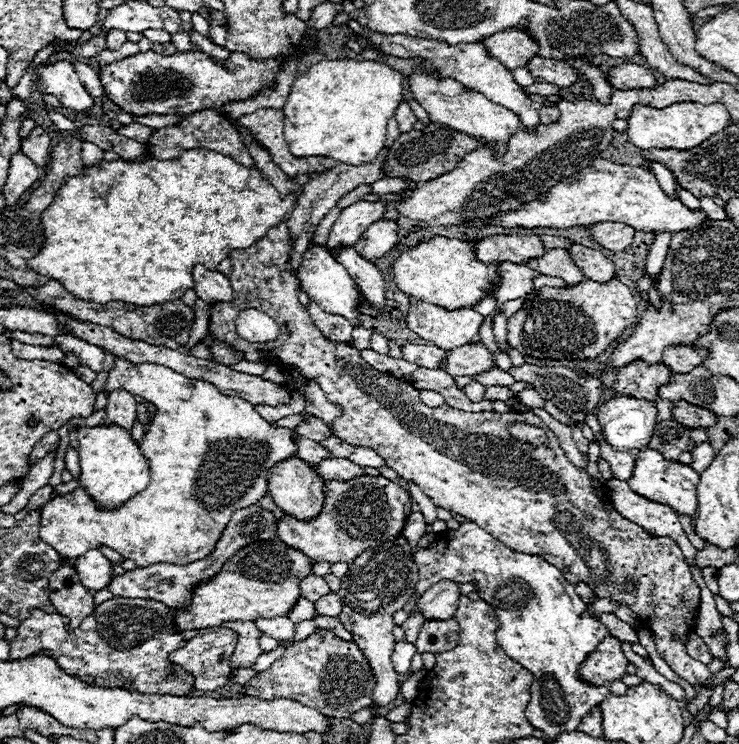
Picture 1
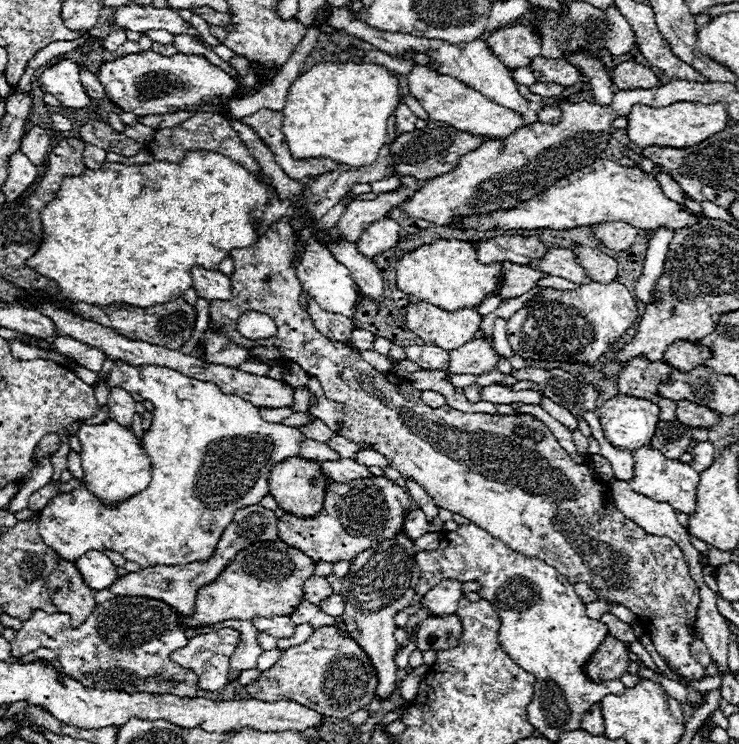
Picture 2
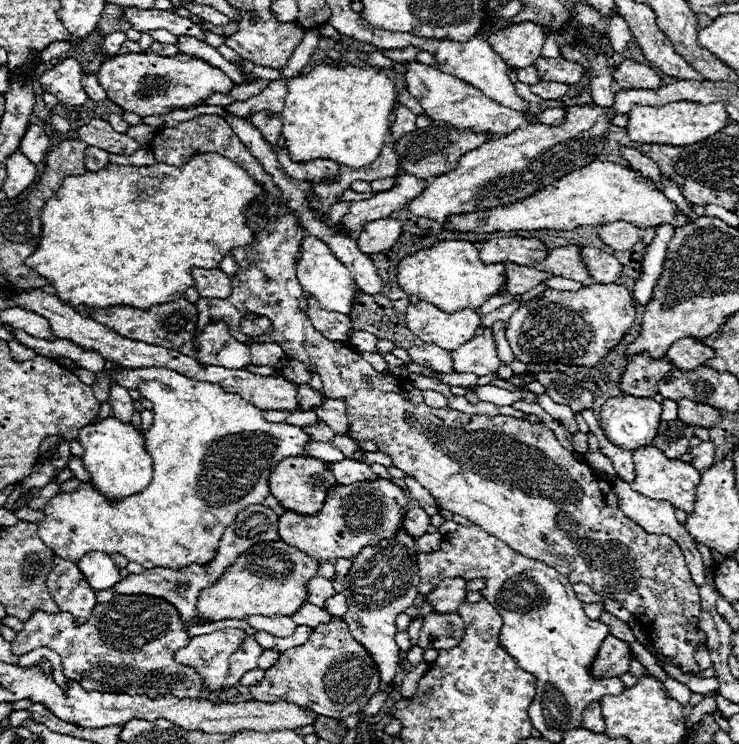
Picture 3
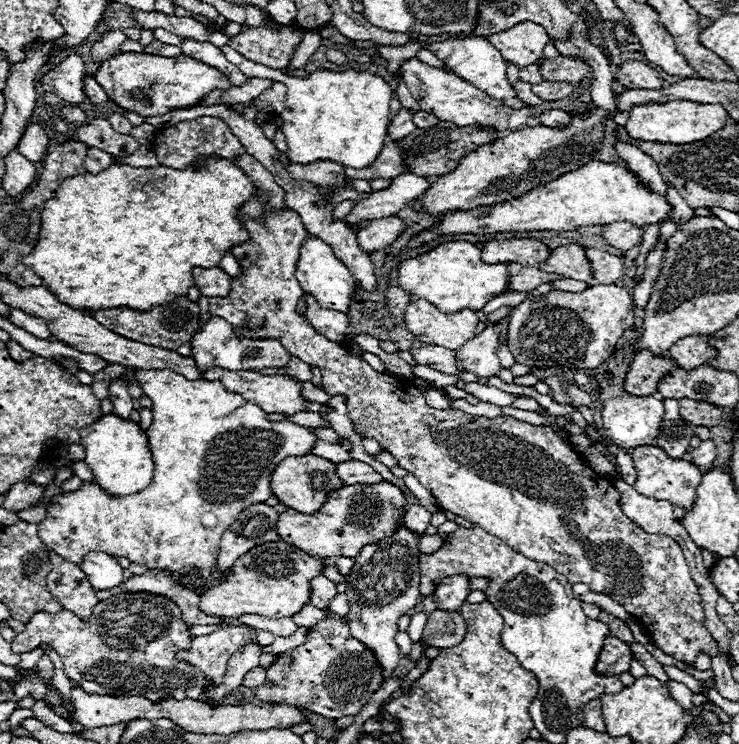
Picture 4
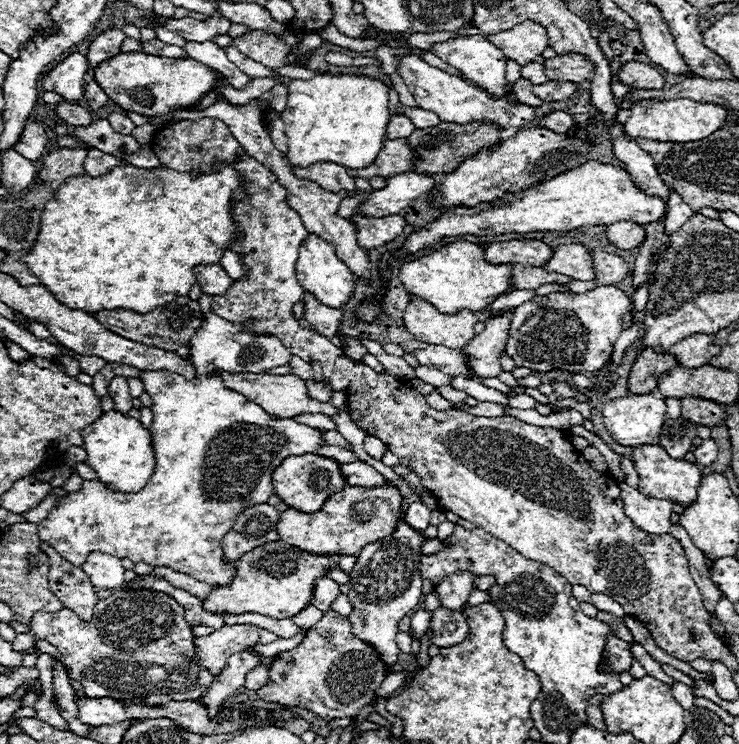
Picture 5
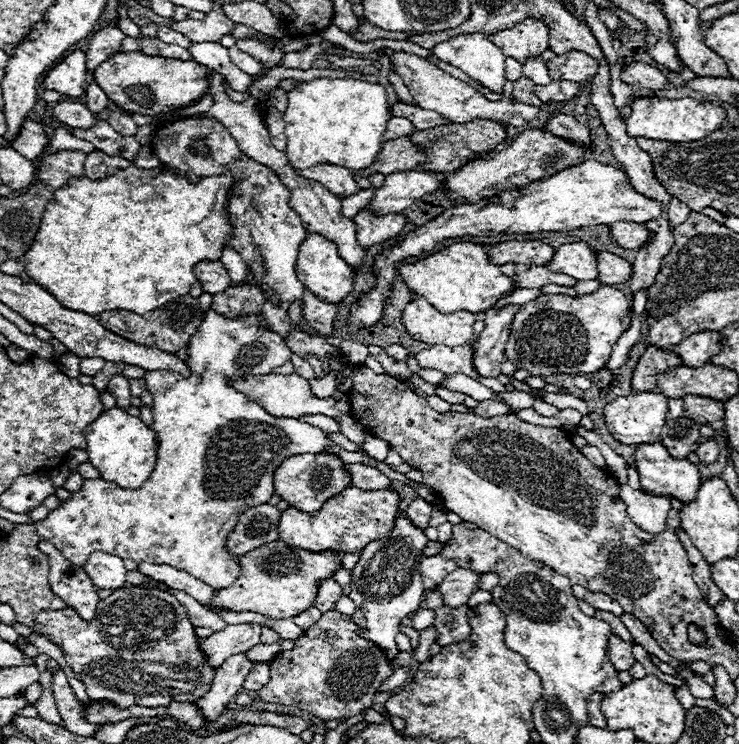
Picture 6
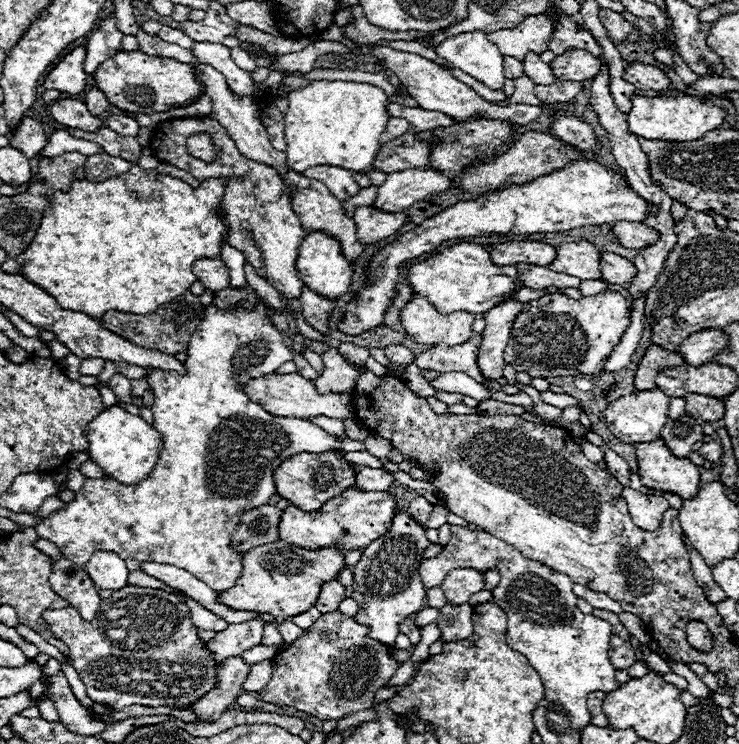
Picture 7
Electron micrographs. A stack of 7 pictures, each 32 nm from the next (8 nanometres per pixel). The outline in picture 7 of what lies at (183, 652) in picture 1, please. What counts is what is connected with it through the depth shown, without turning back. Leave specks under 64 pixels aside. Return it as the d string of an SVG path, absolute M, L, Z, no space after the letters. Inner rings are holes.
M248 620L242 624L230 624L226 630L218 632L210 642L204 642L214 662L220 664L230 656L238 656L244 650L260 644L264 622Z

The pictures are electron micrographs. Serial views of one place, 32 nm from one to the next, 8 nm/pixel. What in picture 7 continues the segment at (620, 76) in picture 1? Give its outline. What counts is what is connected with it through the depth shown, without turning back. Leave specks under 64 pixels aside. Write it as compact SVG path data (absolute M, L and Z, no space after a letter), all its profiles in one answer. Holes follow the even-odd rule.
M634 62L630 64L624 74L622 74L622 80L634 84L638 90L666 90L666 86L670 86L670 80L668 76L656 68L656 66L650 66L650 64L640 64L640 62Z

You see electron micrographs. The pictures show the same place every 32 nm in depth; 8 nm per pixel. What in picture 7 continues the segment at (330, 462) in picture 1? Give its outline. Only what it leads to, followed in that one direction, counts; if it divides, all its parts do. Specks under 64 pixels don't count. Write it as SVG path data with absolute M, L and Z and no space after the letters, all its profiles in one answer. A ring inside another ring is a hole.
M354 464L354 472L356 472L356 486L360 490L388 490L394 482L394 478L386 472L382 472L380 468L370 468L370 466L360 466Z

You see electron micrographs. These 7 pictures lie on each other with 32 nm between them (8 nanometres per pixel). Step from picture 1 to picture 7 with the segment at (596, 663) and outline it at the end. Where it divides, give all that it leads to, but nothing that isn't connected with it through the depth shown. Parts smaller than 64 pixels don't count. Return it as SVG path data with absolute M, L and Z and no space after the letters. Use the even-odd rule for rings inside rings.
M610 636L610 652L608 654L610 654L610 662L614 664L616 670L628 670L636 662L632 644L618 636Z

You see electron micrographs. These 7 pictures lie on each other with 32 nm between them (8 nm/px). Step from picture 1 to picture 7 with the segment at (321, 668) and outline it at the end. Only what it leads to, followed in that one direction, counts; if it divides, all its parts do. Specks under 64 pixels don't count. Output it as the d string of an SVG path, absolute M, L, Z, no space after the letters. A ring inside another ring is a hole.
M330 612L322 614L300 638L292 642L290 648L280 650L272 660L272 678L266 688L262 688L258 694L264 702L270 704L284 704L298 708L302 712L308 712L320 720L340 720L344 716L350 716L358 710L366 710L374 706L374 694L380 686L388 682L388 678L398 670L398 662L394 656L390 656L388 648L374 642L372 638L366 638L368 630L366 626L358 626L354 618L342 614L342 612Z

